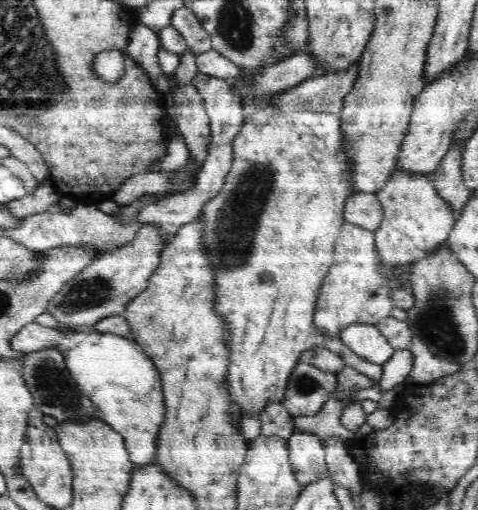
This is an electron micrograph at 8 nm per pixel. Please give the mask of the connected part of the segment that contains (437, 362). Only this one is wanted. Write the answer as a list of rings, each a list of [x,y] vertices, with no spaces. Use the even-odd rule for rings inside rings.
[[[413,338],[409,350],[414,357],[414,367],[407,378],[407,382],[424,385],[432,383],[438,378],[455,374],[462,369],[460,364],[453,364],[431,354],[430,350],[418,338]]]

